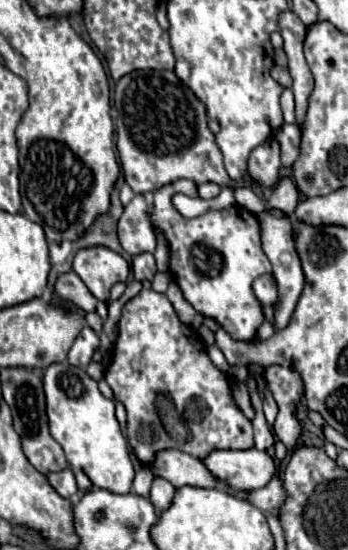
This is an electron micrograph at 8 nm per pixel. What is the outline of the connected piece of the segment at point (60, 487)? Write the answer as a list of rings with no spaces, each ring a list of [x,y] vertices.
[[[70,469],[58,471],[58,473],[50,473],[48,475],[48,483],[54,487],[54,491],[60,497],[70,497],[70,493],[78,493],[76,479],[74,479],[74,475],[72,475]]]

